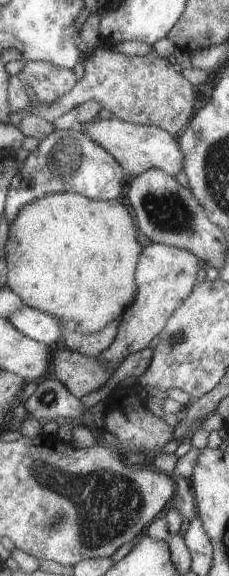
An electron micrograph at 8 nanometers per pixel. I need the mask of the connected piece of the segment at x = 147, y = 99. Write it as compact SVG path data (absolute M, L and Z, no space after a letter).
M97 47L87 55L83 67L85 73L70 93L49 104L37 103L32 96L31 107L27 107L21 114L37 115L53 122L87 101L97 101L101 107L109 110L115 119L163 128L170 135L177 135L193 115L193 85L153 48L143 57L131 57Z

